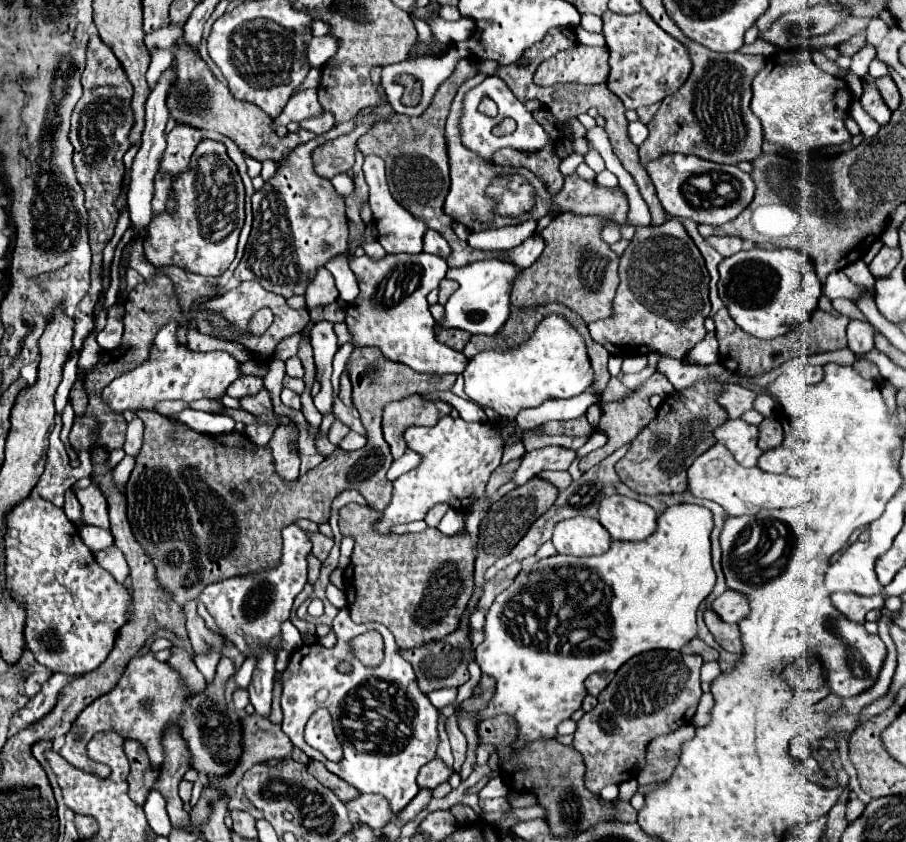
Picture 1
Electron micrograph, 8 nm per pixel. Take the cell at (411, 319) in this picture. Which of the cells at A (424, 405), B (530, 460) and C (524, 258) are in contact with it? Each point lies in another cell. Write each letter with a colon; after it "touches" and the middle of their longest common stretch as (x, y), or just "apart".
A: apart
B: apart
C: apart

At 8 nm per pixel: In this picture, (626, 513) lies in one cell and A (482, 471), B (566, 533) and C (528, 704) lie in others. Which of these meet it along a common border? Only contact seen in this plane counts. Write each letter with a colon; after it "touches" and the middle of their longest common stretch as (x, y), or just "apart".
A: apart
B: touches (605, 528)
C: touches (639, 539)

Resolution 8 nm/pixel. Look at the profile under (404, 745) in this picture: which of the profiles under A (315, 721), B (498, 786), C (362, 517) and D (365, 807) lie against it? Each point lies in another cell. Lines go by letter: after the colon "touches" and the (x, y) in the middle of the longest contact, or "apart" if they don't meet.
A: touches (334, 733)
B: apart
C: touches (377, 622)
D: touches (384, 797)

